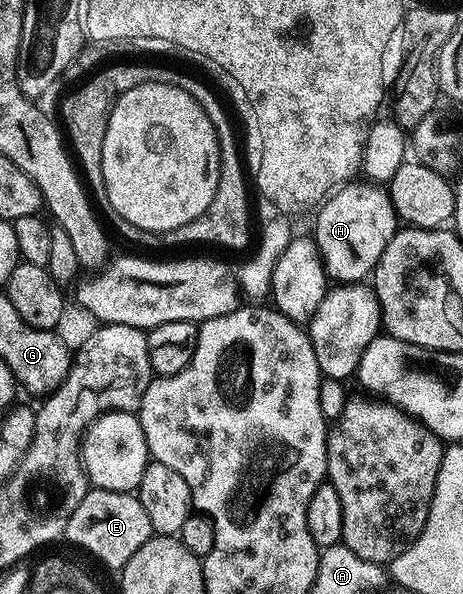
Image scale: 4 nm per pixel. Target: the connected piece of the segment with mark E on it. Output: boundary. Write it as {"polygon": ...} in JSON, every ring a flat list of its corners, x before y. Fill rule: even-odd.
{"polygon":[[89,488,84,498,74,508,69,521,65,524,63,536,69,543,80,550,88,545,92,553,99,553,103,557,101,566,106,569,119,571,124,564,142,547,142,543,153,537,152,524,146,515,146,507,142,507,139,496,132,493,119,493,105,489]]}

